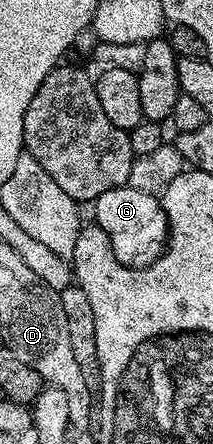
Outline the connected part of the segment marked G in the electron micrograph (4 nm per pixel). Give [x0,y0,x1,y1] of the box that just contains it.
[94,185,169,267]

